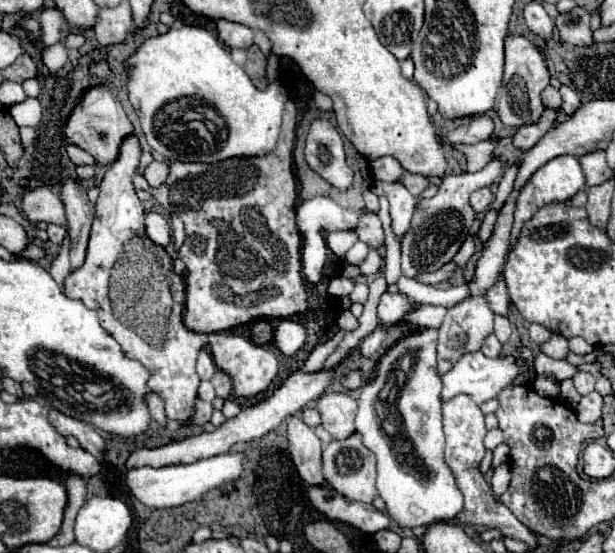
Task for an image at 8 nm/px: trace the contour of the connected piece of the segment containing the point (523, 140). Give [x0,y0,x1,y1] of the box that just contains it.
[513,109,559,153]

